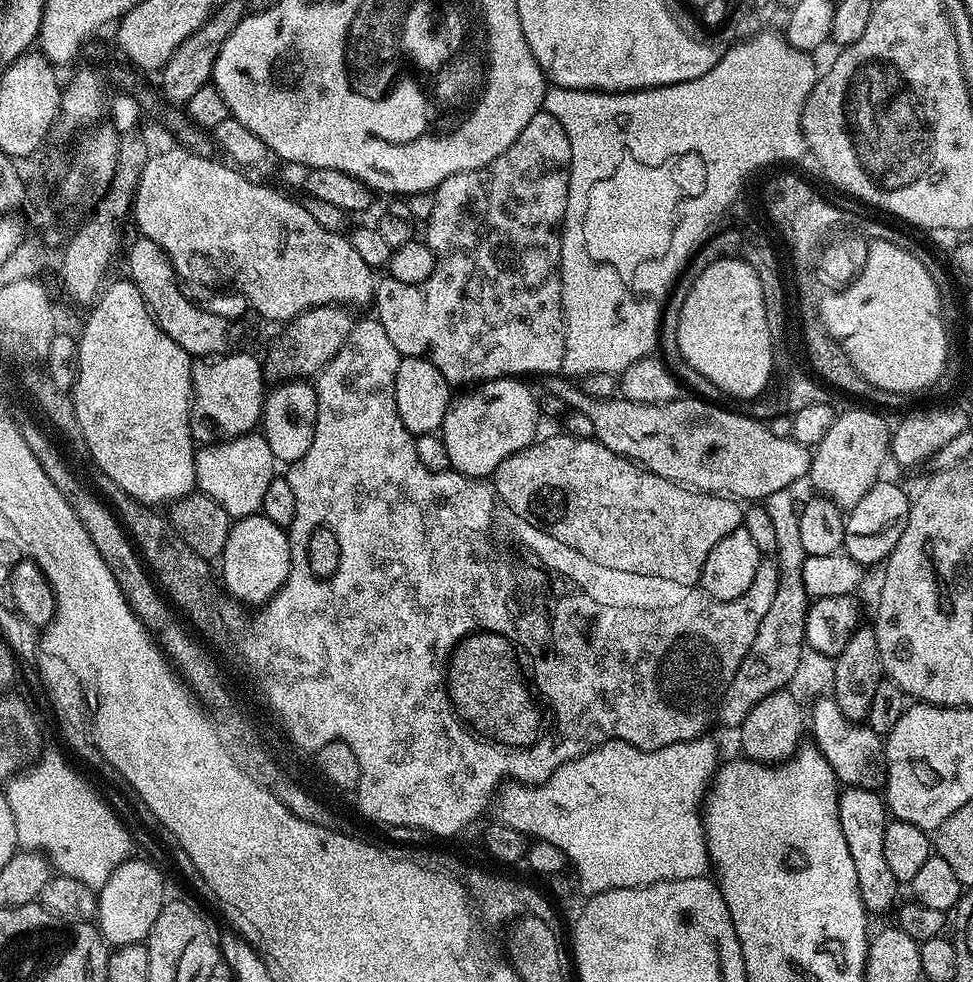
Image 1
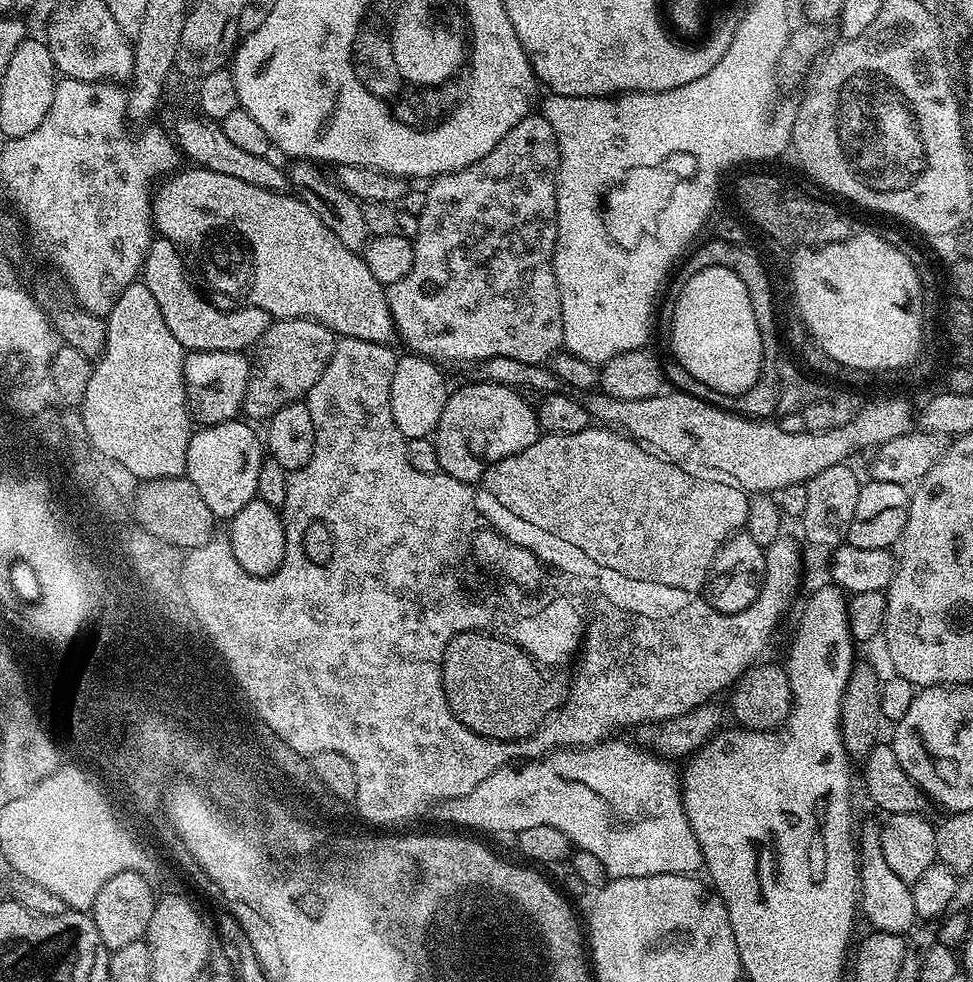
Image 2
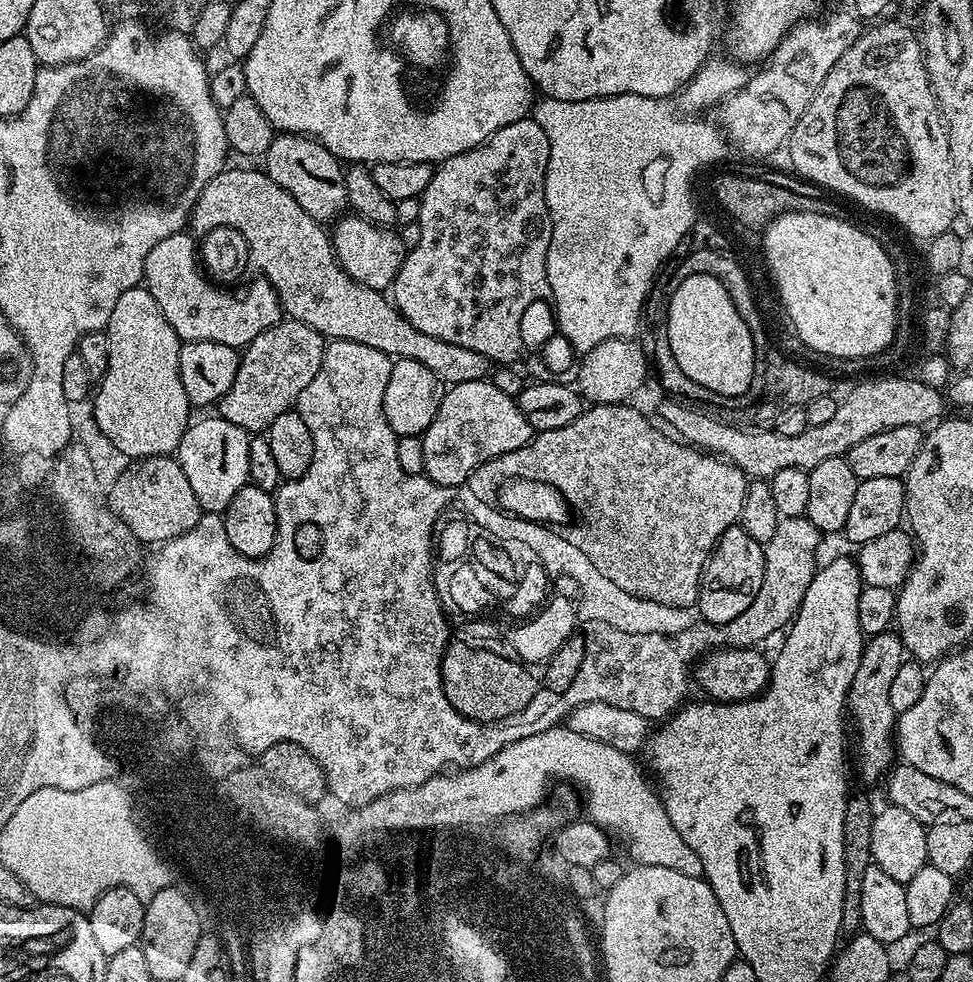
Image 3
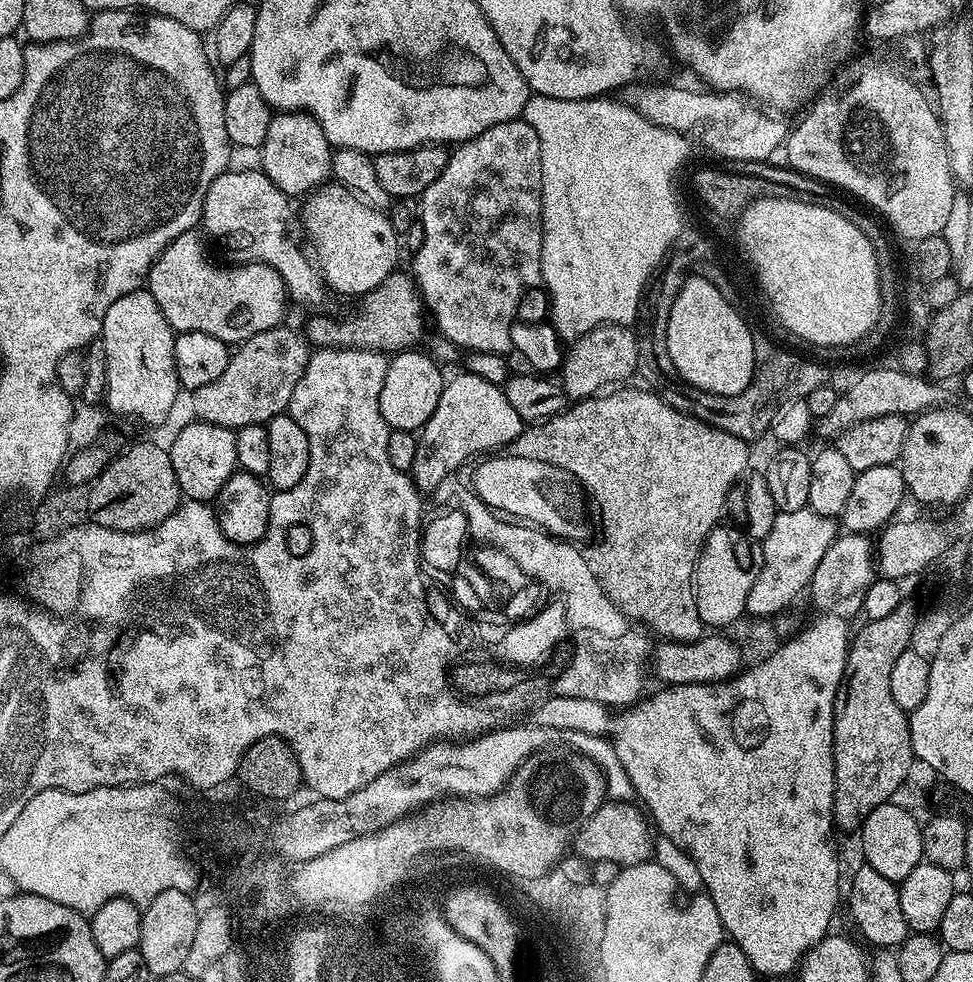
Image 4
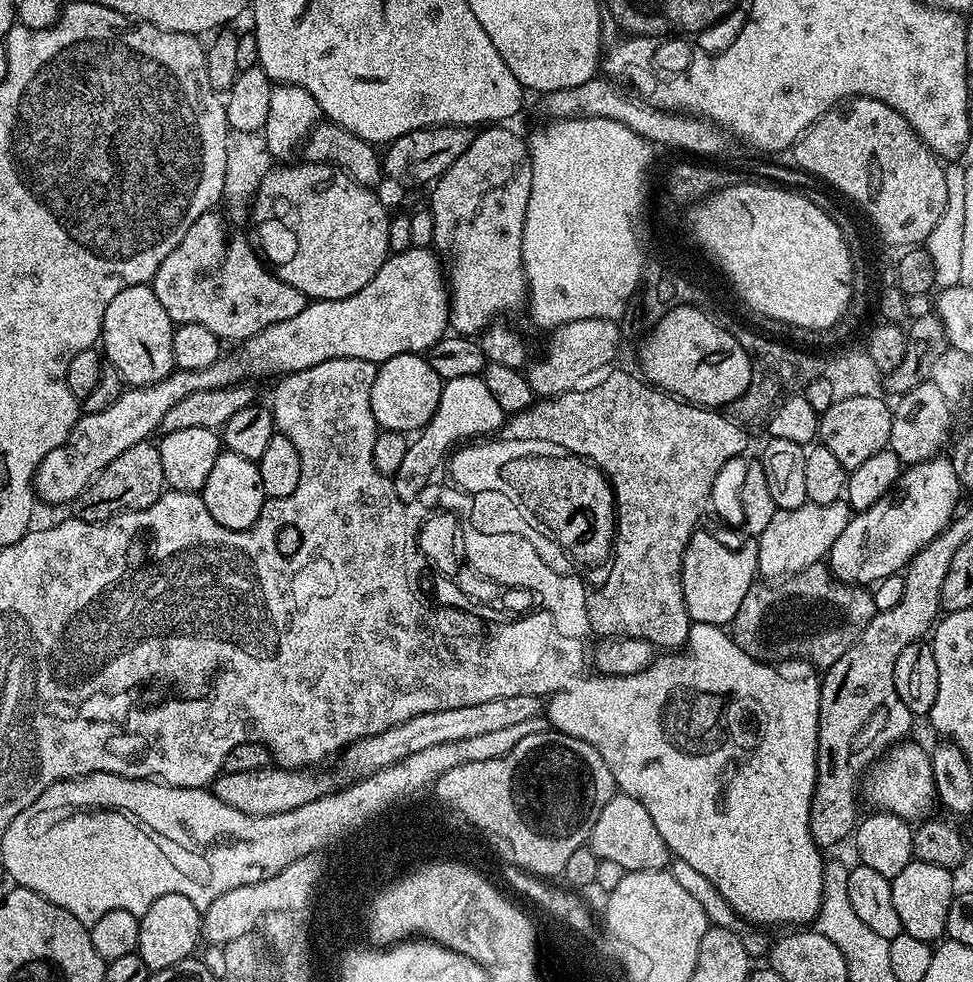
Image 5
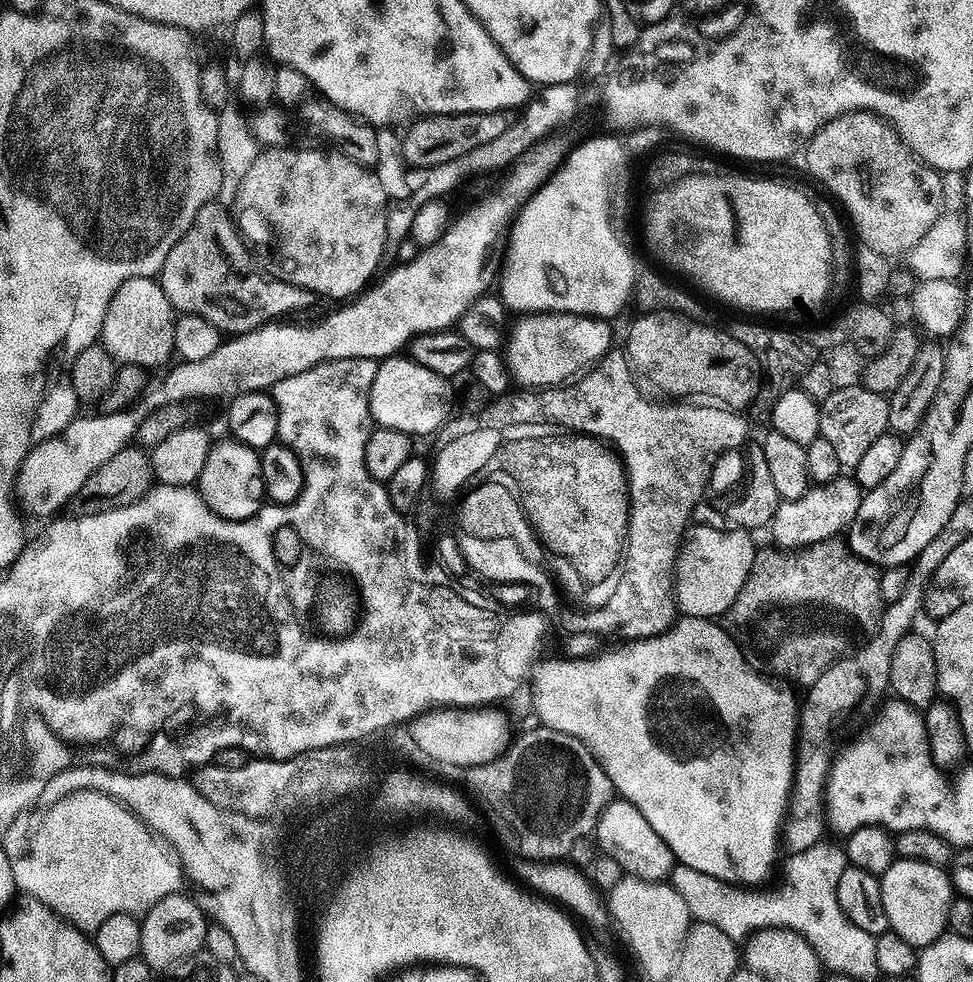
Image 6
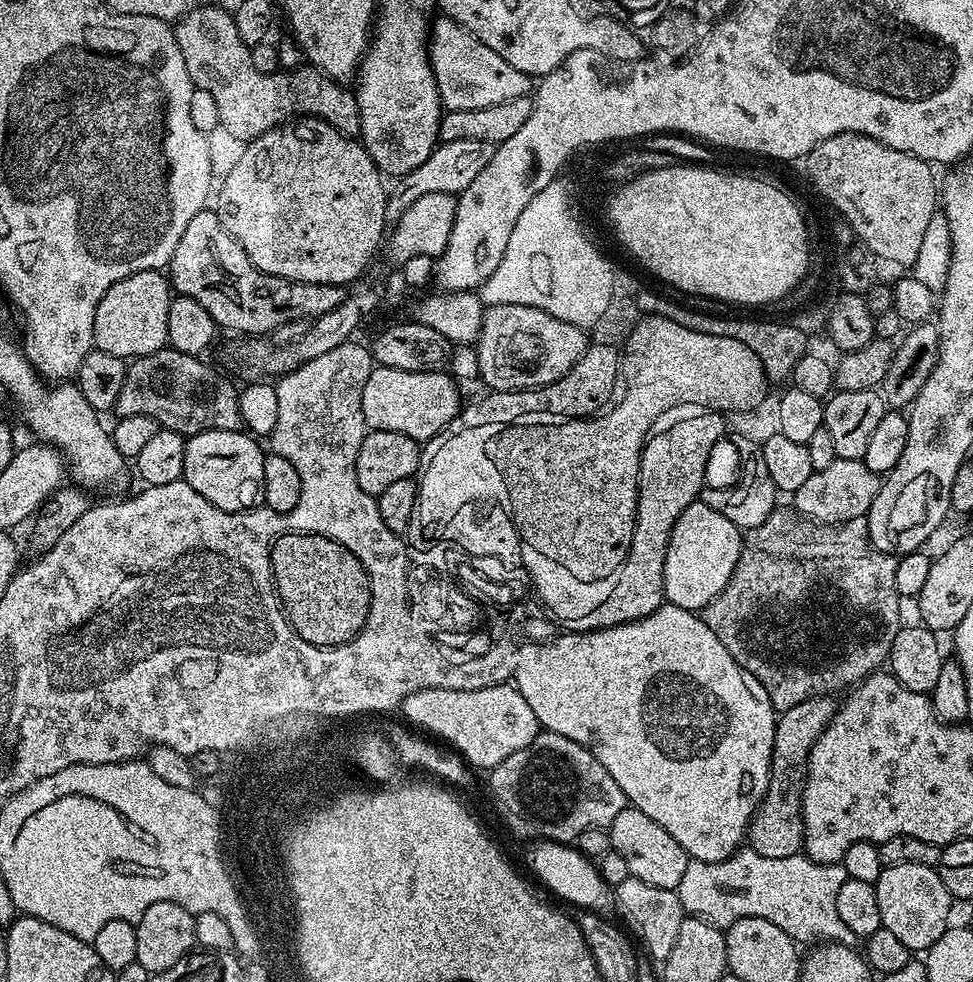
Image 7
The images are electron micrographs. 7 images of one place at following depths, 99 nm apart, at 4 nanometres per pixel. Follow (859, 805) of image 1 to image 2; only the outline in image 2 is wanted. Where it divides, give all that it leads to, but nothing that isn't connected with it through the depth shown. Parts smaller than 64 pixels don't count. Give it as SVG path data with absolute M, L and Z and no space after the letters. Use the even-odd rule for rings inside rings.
M864 824L858 828L858 908L862 916L869 920L873 929L886 934L899 936L912 931L918 917L914 910L912 885L902 882L894 870L890 870L886 858L882 855L881 825Z

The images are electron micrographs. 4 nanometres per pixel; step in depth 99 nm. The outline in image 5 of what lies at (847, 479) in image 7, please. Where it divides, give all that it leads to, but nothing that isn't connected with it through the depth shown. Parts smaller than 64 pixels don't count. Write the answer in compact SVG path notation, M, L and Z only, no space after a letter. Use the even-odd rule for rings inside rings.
M843 499L829 504L803 504L794 510L778 510L766 530L756 540L758 546L758 572L764 576L792 576L804 572L827 557L828 551L838 542L838 534L846 530L854 513Z

